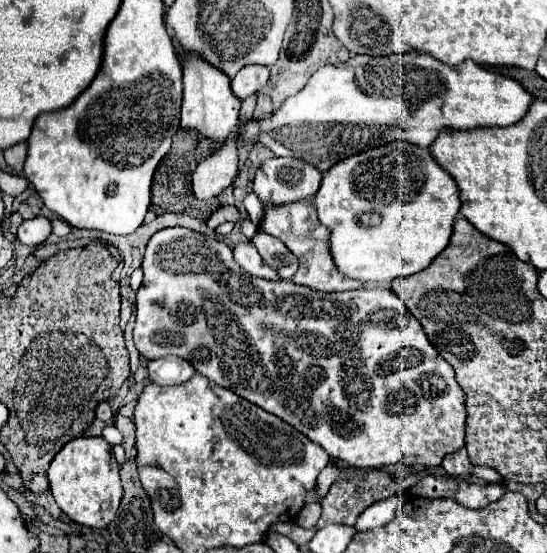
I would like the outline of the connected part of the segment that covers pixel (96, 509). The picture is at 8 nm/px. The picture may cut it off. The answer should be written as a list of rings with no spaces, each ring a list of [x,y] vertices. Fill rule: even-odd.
[[[80,437],[68,441],[50,463],[48,479],[58,507],[72,521],[94,529],[104,529],[114,519],[122,499],[120,465],[112,455],[112,445],[108,445],[102,437]]]

